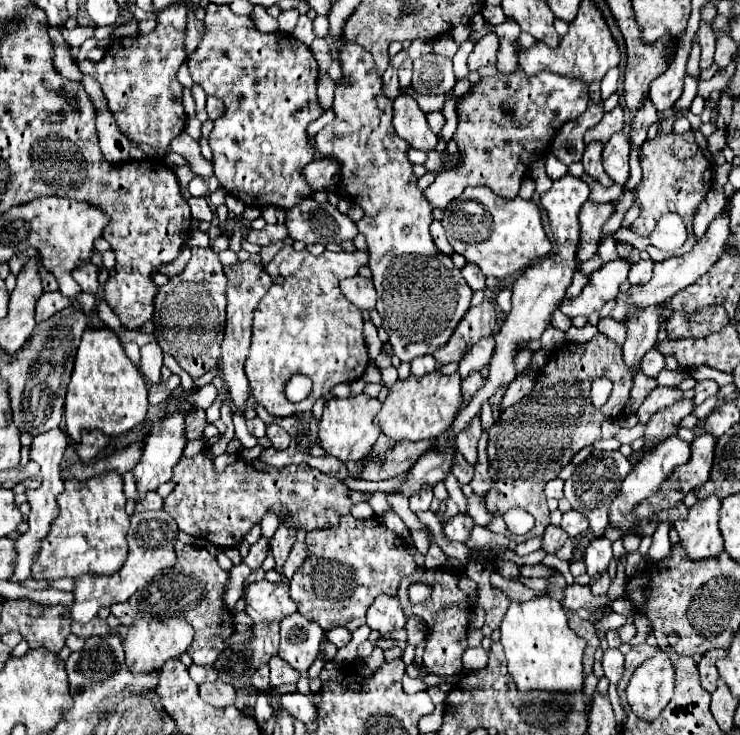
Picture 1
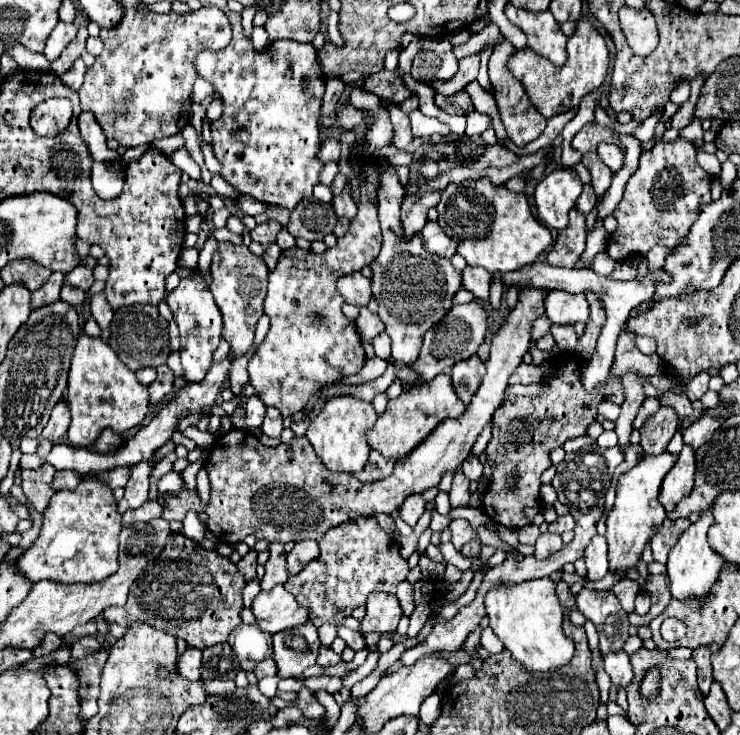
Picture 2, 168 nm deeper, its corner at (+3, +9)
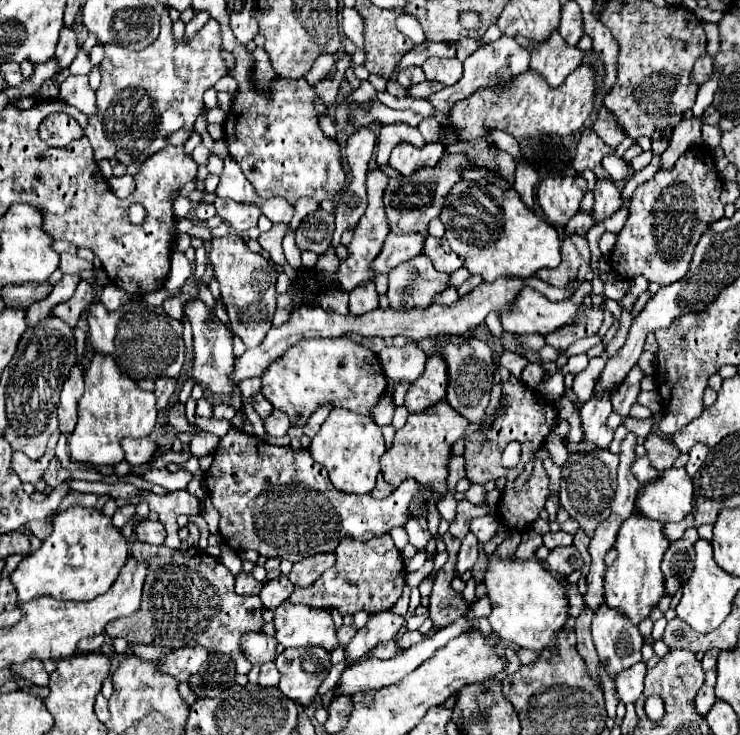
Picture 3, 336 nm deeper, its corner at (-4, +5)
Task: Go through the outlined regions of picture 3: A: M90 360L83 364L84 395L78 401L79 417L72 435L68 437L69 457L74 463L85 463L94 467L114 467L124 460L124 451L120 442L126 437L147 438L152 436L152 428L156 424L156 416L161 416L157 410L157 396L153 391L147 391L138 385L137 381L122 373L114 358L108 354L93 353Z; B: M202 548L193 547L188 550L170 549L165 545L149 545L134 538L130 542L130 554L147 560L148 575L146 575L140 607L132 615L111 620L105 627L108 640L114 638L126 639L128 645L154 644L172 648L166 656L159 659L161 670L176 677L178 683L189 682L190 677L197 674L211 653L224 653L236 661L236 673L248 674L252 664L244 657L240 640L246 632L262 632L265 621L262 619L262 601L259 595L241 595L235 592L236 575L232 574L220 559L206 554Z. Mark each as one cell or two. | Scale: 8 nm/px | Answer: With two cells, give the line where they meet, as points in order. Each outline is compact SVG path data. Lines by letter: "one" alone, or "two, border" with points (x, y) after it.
A: one
B: two, border (172, 649), (184, 645), (203, 645), (210, 653)

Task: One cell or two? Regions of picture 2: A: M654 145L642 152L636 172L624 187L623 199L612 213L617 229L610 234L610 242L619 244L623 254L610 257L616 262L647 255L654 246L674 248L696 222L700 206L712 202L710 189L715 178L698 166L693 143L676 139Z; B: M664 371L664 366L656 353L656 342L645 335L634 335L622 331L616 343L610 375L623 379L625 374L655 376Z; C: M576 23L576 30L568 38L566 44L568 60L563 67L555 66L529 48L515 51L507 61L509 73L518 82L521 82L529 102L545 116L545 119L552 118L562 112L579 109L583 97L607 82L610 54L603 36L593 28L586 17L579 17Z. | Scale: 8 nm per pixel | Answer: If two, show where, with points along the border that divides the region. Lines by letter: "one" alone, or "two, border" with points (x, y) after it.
A: one
B: two, border (634, 335), (633, 343), (641, 352), (645, 354), (656, 353)
C: one

